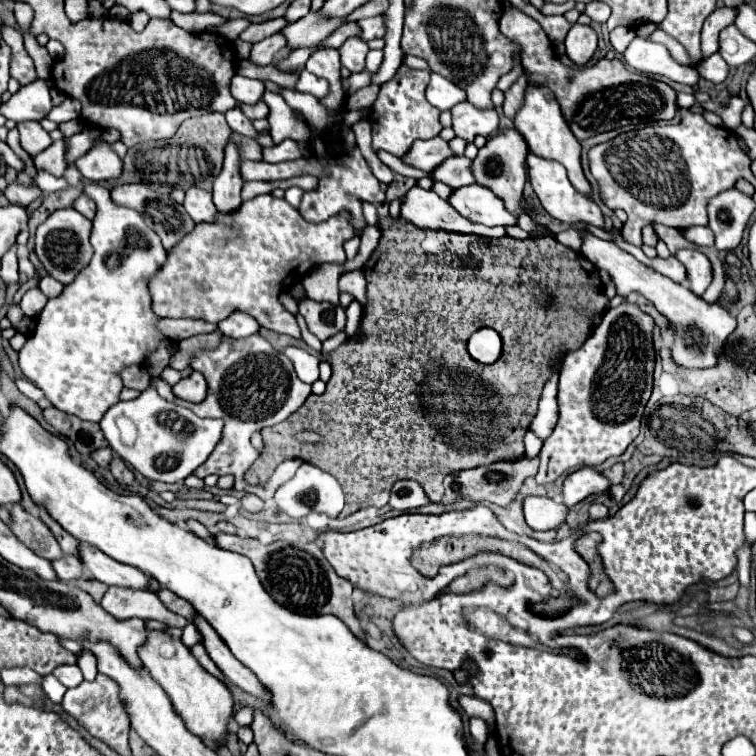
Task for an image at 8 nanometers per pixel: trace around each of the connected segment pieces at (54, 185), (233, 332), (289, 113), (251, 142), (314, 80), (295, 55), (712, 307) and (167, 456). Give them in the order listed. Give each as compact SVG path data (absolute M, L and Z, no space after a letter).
M39 171L37 173L37 187L43 191L61 191L63 187L69 187L69 183L65 177L53 177L49 173Z
M233 311L227 319L223 319L219 325L217 325L225 335L233 337L233 339L243 339L243 337L249 337L253 333L259 331L259 323L257 319L253 319L249 313L243 313L243 311Z
M265 91L261 99L269 107L269 115L267 115L267 121L271 125L269 135L273 137L275 143L281 143L287 137L293 139L293 141L305 139L305 131L309 131L309 129L305 125L301 125L301 121L295 121L293 109L283 101L281 95Z
M239 135L237 143L243 151L243 159L251 159L251 161L261 161L263 159L263 147L257 143L257 139L247 139L247 137Z
M307 69L301 71L299 85L295 89L299 89L301 93L311 93L317 99L323 99L325 95L329 95L329 83L327 83L327 79L321 79L321 77L309 73Z
M305 49L305 51L291 51L289 57L281 59L275 63L275 67L279 71L289 71L289 69L303 69L305 67L305 59L313 53L313 49Z
M579 229L579 233L583 239L581 253L598 269L607 271L613 277L619 295L629 295L631 291L639 291L671 321L671 327L677 331L677 343L673 345L673 361L677 365L689 369L691 367L703 369L703 367L713 367L717 363L717 355L721 353L725 339L737 327L737 319L729 313L727 307L719 303L707 303L699 295L691 297L691 291L681 283L675 283L653 269L647 269L647 266L632 265L632 255L617 247L614 242L599 239L587 229Z
M153 383L137 399L111 405L101 419L109 447L143 477L163 483L181 483L205 463L221 437L221 427L221 419L201 419L193 411L161 399Z

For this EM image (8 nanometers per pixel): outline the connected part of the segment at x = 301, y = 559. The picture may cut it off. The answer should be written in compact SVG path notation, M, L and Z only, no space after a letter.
M215 533L213 543L221 549L229 549L229 551L249 557L261 585L279 605L283 605L289 611L295 611L299 615L331 613L331 615L339 617L361 641L365 641L365 631L353 613L353 603L351 603L353 587L351 587L351 583L347 583L347 579L341 579L333 571L333 567L327 563L327 559L323 557L323 551L317 543L275 541L271 545L263 545L257 539L237 537L237 535L227 535L227 533Z

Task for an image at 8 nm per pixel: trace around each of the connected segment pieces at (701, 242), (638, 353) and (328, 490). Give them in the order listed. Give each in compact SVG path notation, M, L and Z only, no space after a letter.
M687 227L681 233L699 247L713 247L713 231L709 227Z
M623 301L619 307L607 309L601 317L601 323L593 329L579 351L569 353L563 359L559 373L559 421L549 439L545 439L539 453L539 473L535 481L539 485L553 483L565 471L575 467L593 467L601 465L607 457L621 455L627 445L639 435L639 423L643 417L643 407L651 397L653 387L653 367L655 367L655 347L653 347L653 329L655 321L651 315L641 311L637 303Z
M303 463L295 477L291 481L287 481L285 485L281 485L275 493L275 503L279 505L279 509L283 513L287 513L289 517L305 517L309 515L311 511L317 511L317 513L325 513L329 517L337 517L343 509L343 491L341 491L341 485L337 483L337 479L321 469L317 469L315 465L309 465L309 463Z

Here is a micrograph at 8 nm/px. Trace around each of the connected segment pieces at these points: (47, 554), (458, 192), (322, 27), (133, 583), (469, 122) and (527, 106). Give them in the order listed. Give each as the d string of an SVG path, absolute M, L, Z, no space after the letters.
M11 505L11 531L39 557L55 561L61 559L65 553L61 551L59 543L53 539L53 533L49 531L49 527L39 521L37 517L33 517L31 513L27 513L21 505Z
M481 185L459 187L447 199L465 219L481 225L515 225L517 219L513 213L505 211L501 199L493 195L493 191Z
M321 11L309 13L303 19L289 23L279 33L285 35L289 49L301 47L317 47L323 39L327 39L339 25L347 23L347 17L325 17Z
M79 543L77 555L83 567L93 575L93 579L105 585L119 585L131 589L147 589L149 585L149 577L145 573L135 567L117 563L97 547L89 547L89 543Z
M463 101L451 109L451 115L453 115L455 135L465 141L473 141L477 135L489 137L491 133L499 131L499 117L495 109L481 111L471 103Z
M527 87L525 91L525 103L519 109L519 113L515 115L515 129L523 135L527 147L531 153L549 159L549 161L557 161L567 169L569 181L571 185L585 197L591 197L591 183L587 181L583 167L581 167L581 143L575 139L575 135L571 133L569 125L565 123L561 111L559 111L559 103L553 97L553 93L549 89L541 89L541 87Z

